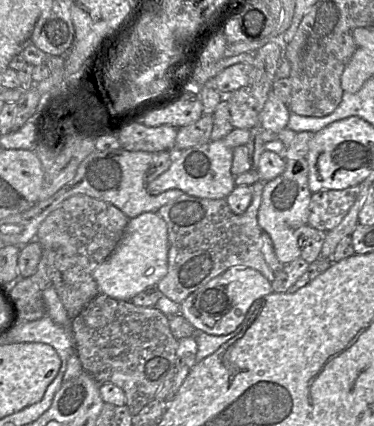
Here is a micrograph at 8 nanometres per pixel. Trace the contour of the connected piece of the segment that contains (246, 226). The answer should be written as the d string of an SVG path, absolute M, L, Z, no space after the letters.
M261 180L252 184L252 199L248 208L242 214L233 213L226 199L199 198L185 193L169 201L157 211L167 225L169 241L168 271L156 285L162 294L175 303L181 304L191 293L231 267L254 268L270 282L275 279L275 274L266 263L261 251L261 235L263 231L258 225L257 218L264 184L265 182Z

